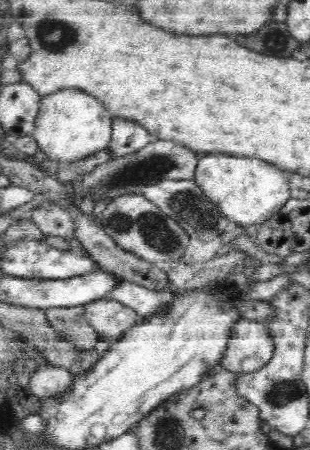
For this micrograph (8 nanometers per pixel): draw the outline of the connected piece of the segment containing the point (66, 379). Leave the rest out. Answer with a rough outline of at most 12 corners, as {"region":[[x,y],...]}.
{"region":[[42,364],[30,377],[32,393],[54,396],[72,383],[72,374]]}

